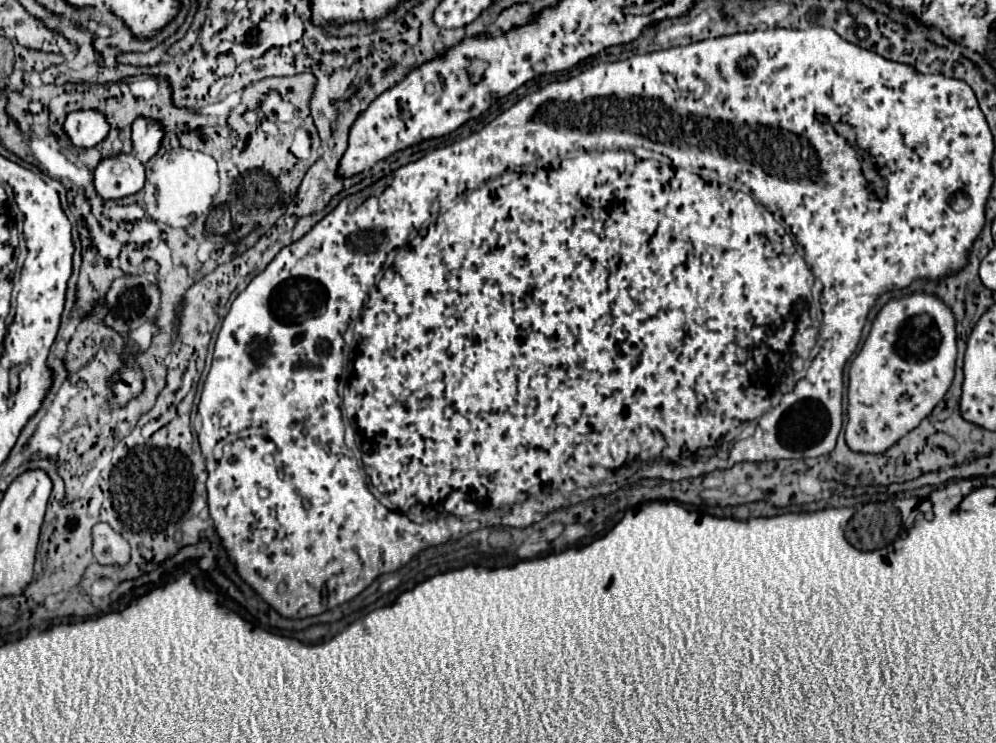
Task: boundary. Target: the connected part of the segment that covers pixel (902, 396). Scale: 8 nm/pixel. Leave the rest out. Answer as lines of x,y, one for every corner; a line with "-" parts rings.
909,294
905,298
889,302
873,320
869,338
865,340
861,352
851,364
849,370
849,388
847,388
847,428
845,440
853,452
881,454
889,450
899,438
909,430
917,428
933,408
943,400
945,392
953,382
955,370
955,318
945,302
931,294

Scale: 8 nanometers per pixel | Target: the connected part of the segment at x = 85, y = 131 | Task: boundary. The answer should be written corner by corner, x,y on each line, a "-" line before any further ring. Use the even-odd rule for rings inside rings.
79,110
71,112
63,124
63,130
73,146
93,148
109,134
109,124
103,112

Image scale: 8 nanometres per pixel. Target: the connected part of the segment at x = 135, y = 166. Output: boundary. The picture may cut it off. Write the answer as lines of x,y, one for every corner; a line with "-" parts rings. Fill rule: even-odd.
135,154
105,158
93,172
93,184
103,200
119,200
143,188
145,168

